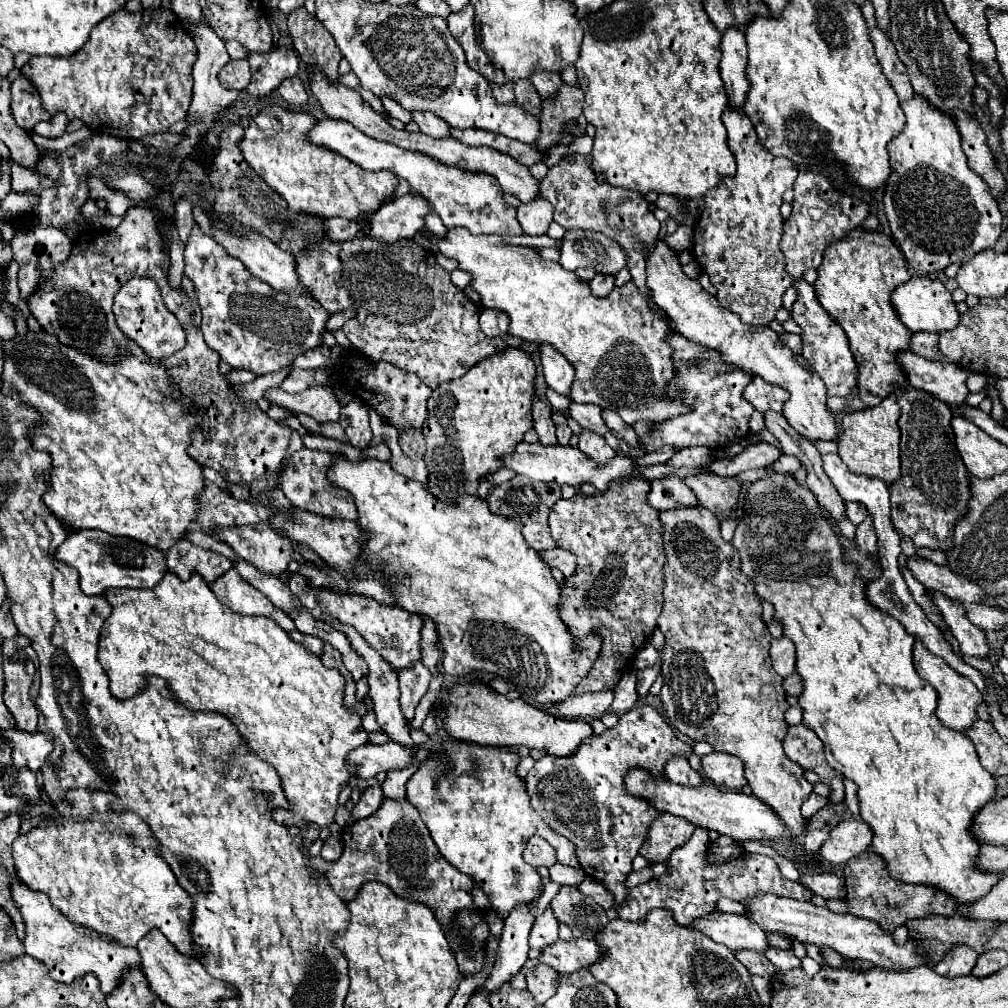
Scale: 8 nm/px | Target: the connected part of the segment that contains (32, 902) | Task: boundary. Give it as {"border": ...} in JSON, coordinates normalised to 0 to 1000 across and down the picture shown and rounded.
{"border":[[[18,870],[12,872],[12,890],[20,898],[24,916],[26,916],[26,945],[38,953],[44,953],[50,961],[50,969],[60,975],[71,975],[75,969],[85,965],[93,965],[99,973],[99,981],[103,987],[109,987],[119,975],[125,961],[141,961],[141,949],[135,939],[121,939],[115,934],[107,934],[95,924],[83,920],[81,916],[69,914],[63,906],[60,906],[50,892],[42,886],[34,886]]]}

